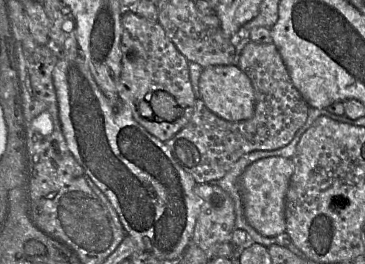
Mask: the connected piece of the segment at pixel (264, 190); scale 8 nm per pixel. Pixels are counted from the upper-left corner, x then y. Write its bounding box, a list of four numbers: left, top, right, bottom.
[240,156,293,237]

